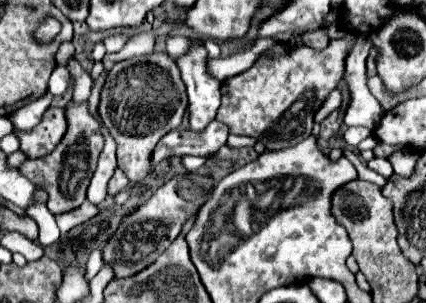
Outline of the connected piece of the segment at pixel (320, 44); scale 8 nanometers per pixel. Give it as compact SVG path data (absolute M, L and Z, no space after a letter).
M318 32L316 34L304 34L302 40L304 40L304 46L310 46L314 50L324 50L328 46L328 38L322 32L320 34Z

